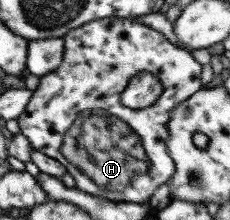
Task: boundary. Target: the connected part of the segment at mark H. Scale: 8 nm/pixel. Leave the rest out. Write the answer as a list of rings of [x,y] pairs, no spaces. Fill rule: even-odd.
[[[113,16],[86,23],[66,33],[62,37],[65,47],[62,64],[54,72],[40,78],[25,112],[16,120],[20,134],[28,138],[33,149],[59,161],[75,179],[75,187],[80,191],[111,202],[143,204],[175,172],[175,163],[167,148],[167,126],[175,107],[203,86],[200,80],[202,66],[191,53],[137,20]],[[140,72],[153,73],[160,79],[162,95],[150,107],[132,109],[122,105],[121,95],[130,80]]]

